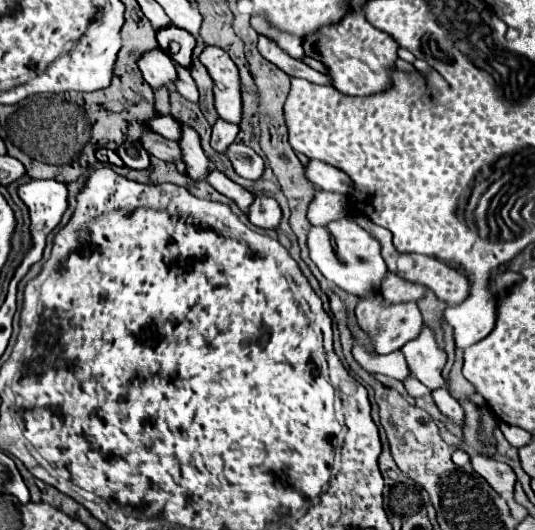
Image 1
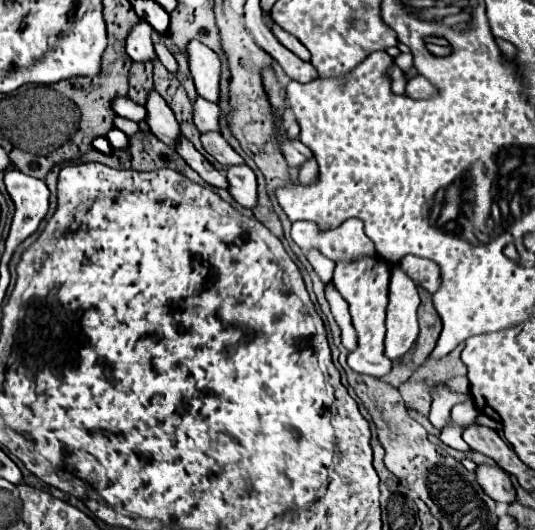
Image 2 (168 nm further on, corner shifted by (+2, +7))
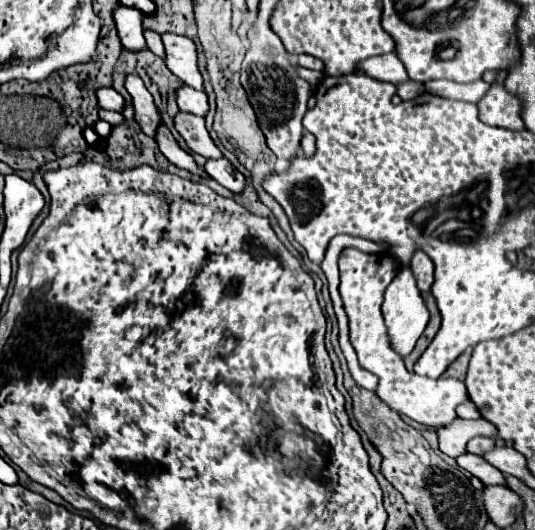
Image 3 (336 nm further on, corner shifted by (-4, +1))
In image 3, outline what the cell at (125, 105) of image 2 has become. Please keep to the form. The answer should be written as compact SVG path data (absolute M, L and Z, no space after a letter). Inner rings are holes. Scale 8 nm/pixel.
M108 87L108 89L98 89L98 103L100 103L102 109L120 111L120 113L122 113L122 109L124 109L124 105L126 105L124 97L122 97L118 91L114 91L112 87Z

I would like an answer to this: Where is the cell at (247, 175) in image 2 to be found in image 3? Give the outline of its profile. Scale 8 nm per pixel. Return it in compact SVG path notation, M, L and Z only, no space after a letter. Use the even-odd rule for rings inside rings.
M224 157L222 159L208 159L204 169L212 179L216 179L222 187L230 189L234 195L244 191L246 177L228 159L224 159Z

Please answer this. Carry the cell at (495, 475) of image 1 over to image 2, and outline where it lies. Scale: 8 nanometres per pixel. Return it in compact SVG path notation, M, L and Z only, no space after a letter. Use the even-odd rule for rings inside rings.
M480 465L476 469L476 479L478 479L478 485L484 489L484 493L488 493L488 497L492 497L496 503L514 503L516 501L514 485L504 469Z

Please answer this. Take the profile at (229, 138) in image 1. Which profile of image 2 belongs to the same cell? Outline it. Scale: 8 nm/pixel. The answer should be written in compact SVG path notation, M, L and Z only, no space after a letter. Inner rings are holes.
M198 97L194 103L194 125L198 127L200 133L204 131L218 131L218 117L220 117L220 109L216 103L210 103L202 97Z

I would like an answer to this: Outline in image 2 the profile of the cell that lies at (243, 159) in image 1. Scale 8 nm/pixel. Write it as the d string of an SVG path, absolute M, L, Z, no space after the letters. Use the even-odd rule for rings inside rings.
M202 133L200 135L202 147L206 153L210 153L222 167L228 165L242 165L242 157L224 141L224 137L220 133Z

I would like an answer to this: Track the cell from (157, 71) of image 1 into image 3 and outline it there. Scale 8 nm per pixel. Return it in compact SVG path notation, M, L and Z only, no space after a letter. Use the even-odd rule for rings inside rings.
M120 5L114 11L116 29L118 29L118 35L122 37L124 49L128 49L128 51L144 51L144 49L148 49L146 39L144 39L144 23L142 23L142 19L144 19L142 11L136 11L132 7Z

